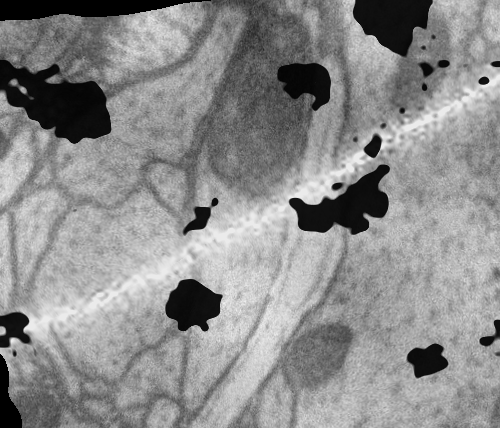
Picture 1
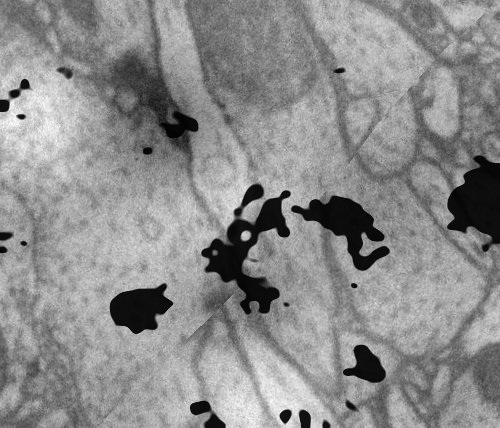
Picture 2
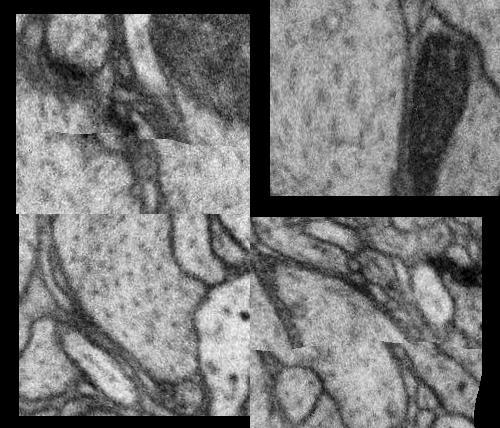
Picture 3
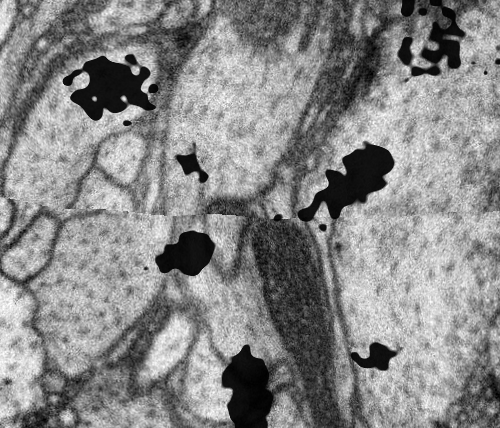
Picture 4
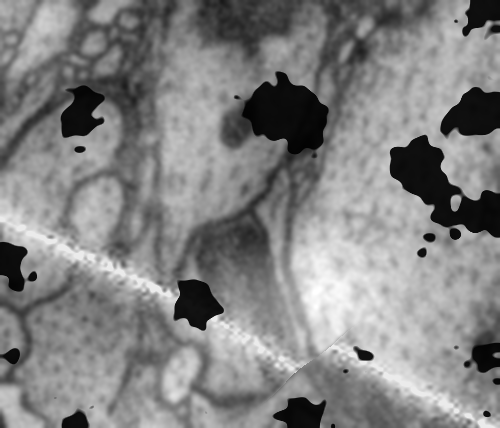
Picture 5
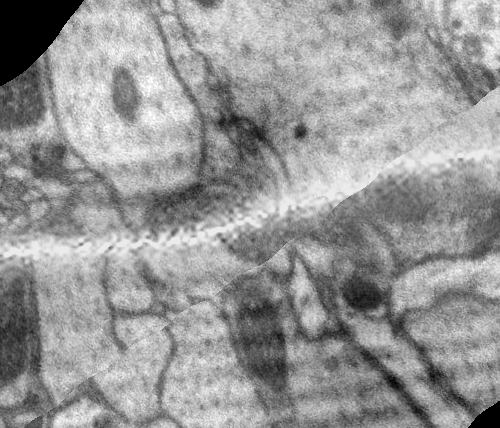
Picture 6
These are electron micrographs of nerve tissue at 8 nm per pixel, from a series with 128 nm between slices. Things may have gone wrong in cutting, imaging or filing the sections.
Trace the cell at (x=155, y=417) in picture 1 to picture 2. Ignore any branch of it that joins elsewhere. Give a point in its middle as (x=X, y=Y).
(x=361, y=424)

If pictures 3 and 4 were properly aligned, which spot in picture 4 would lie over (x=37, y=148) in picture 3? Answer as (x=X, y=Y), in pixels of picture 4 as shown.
(x=403, y=105)

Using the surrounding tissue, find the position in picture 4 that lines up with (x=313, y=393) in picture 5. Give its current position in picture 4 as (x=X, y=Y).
(x=293, y=372)

